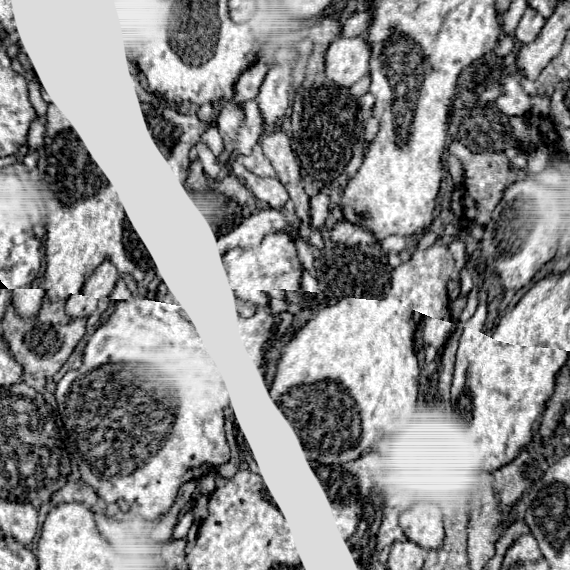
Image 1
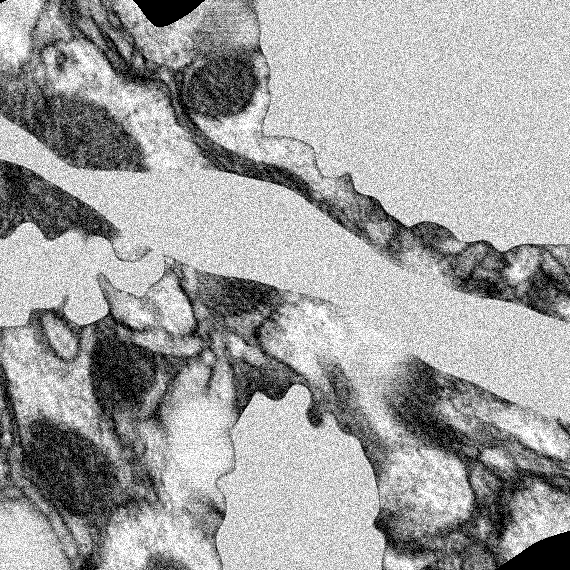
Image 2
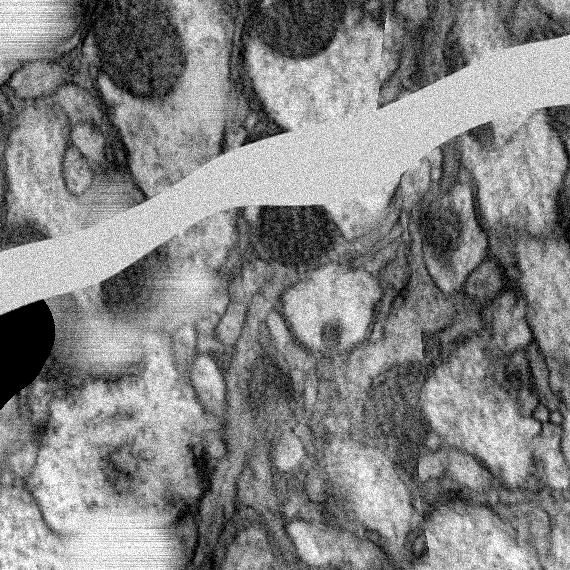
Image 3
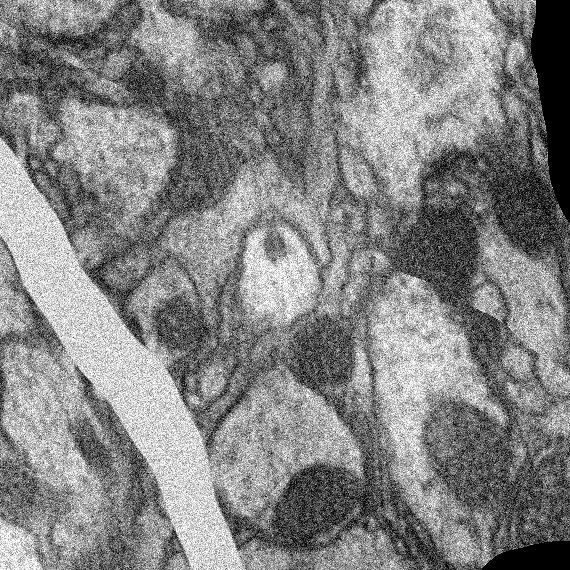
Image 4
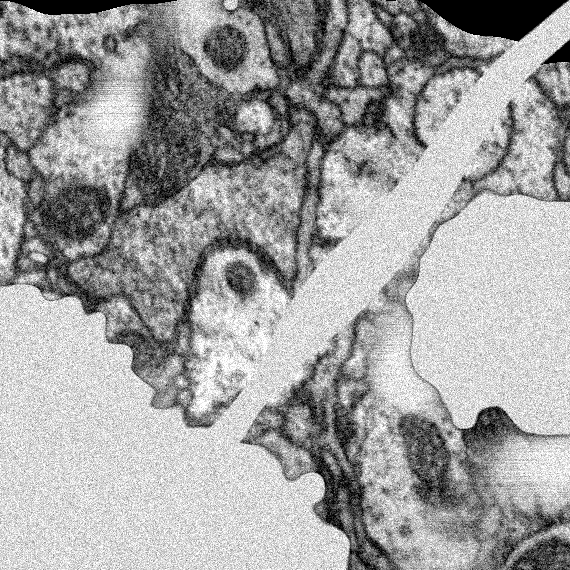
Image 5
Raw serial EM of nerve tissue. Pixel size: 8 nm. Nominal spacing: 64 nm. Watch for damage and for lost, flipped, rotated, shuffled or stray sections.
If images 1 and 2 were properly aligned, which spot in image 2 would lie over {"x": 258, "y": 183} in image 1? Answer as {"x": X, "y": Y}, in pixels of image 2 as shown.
{"x": 183, "y": 387}

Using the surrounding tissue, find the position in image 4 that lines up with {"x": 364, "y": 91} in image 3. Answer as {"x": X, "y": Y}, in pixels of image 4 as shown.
{"x": 246, "y": 440}

